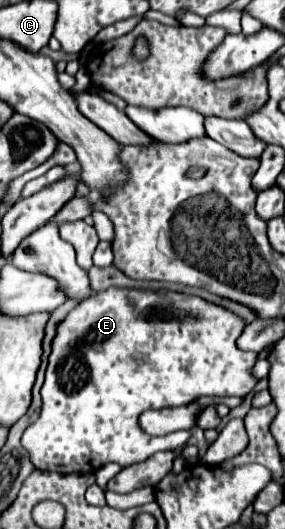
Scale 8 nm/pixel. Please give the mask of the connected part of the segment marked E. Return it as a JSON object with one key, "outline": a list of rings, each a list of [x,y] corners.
{"outline":[[[111,287],[79,303],[57,325],[45,383],[41,387],[41,415],[25,429],[21,437],[21,445],[27,449],[31,463],[43,471],[93,473],[97,465],[119,463],[121,467],[127,467],[145,461],[159,451],[175,451],[189,440],[189,431],[152,437],[139,429],[137,417],[147,409],[189,405],[201,395],[247,395],[257,383],[257,379],[251,375],[257,353],[239,351],[235,347],[235,339],[241,335],[241,331],[243,321],[233,313],[203,301],[201,297],[173,291]]]}

